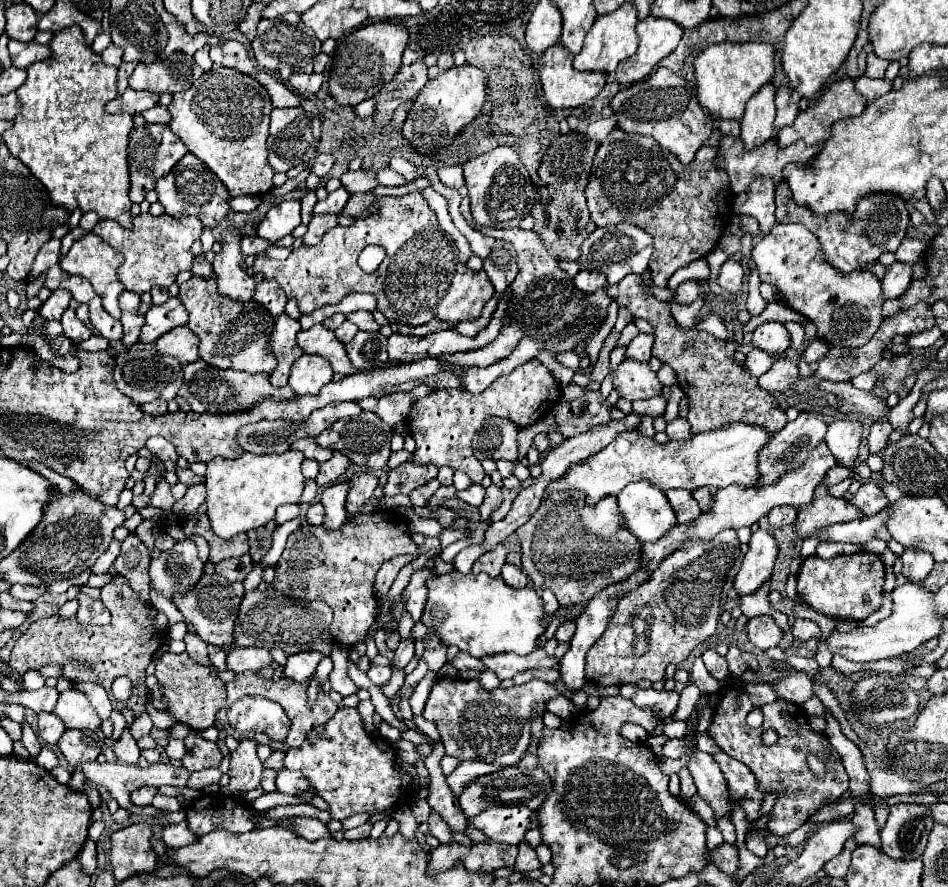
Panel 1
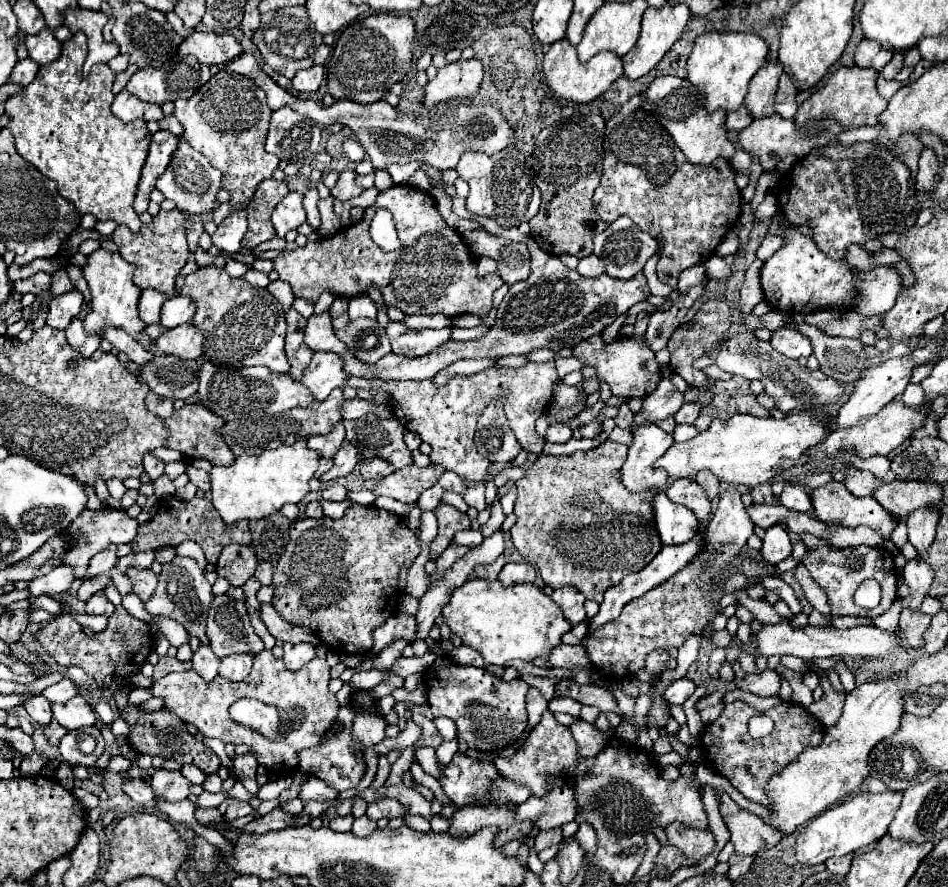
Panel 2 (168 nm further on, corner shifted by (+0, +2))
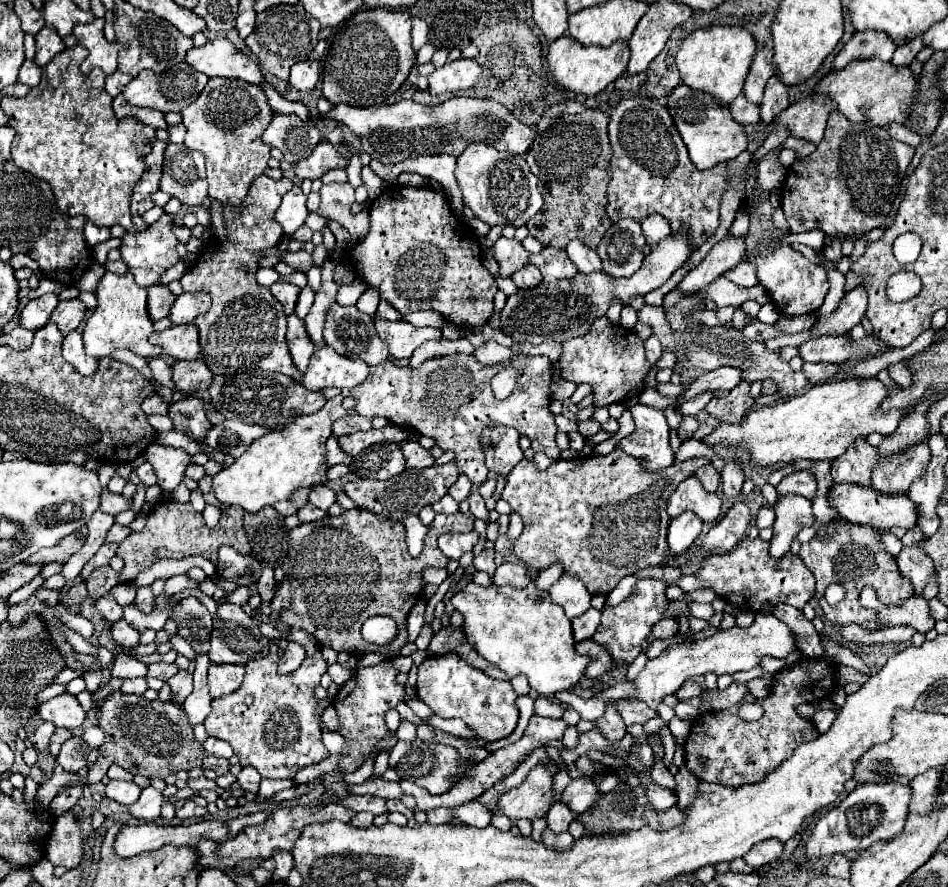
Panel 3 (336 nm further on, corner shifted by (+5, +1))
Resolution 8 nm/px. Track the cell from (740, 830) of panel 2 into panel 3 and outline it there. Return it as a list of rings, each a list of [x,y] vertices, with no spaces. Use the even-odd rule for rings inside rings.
[[[771,838],[771,842],[757,842],[753,846],[753,850],[749,850],[743,858],[749,866],[759,868],[763,864],[769,864],[769,862],[777,860],[781,856],[781,852],[783,852],[783,842],[775,842]]]

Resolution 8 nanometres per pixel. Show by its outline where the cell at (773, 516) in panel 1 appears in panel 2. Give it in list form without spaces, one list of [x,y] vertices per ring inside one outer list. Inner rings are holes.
[[[784,485],[784,491],[780,495],[780,505],[802,511],[802,513],[810,511],[810,507],[812,507],[810,495],[804,489],[800,489],[798,485]]]

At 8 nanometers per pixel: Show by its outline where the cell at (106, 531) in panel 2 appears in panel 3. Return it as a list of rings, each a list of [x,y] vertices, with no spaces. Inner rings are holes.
[[[113,524],[113,528],[111,528],[111,530],[109,530],[109,534],[107,534],[107,542],[115,542],[115,544],[119,544],[119,542],[123,542],[129,534],[131,534],[129,526]]]

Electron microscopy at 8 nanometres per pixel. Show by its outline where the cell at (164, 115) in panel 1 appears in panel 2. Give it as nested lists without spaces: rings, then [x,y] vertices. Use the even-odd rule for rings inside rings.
[[[166,115],[160,123],[160,129],[166,129],[166,131],[170,131],[170,133],[174,133],[174,135],[182,135],[182,125],[176,121],[176,117],[174,115]]]

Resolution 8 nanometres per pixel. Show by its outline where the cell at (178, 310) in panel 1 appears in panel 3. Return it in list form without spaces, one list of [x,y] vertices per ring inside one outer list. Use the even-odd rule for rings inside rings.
[[[193,292],[177,296],[169,318],[173,324],[191,324],[199,314],[205,314],[211,308],[211,296],[207,292]]]

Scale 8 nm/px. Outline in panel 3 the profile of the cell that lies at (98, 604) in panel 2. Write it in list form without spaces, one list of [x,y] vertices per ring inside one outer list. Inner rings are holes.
[[[111,594],[95,600],[95,608],[97,608],[97,610],[101,612],[101,616],[103,616],[107,622],[111,622],[111,624],[115,624],[115,622],[119,622],[119,620],[123,618],[123,608],[113,600]]]

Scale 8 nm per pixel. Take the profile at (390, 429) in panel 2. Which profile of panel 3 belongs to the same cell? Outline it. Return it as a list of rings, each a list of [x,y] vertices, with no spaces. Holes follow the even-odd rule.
[[[401,442],[401,448],[407,458],[407,468],[429,468],[435,464],[431,450],[425,450],[419,442]]]

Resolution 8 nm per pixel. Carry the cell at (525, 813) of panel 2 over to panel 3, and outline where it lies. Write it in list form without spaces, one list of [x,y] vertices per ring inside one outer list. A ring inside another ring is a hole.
[[[581,776],[581,778],[571,780],[571,784],[563,790],[561,802],[565,802],[575,814],[581,814],[595,804],[599,794],[601,792],[599,792],[599,786],[595,784],[595,780]]]

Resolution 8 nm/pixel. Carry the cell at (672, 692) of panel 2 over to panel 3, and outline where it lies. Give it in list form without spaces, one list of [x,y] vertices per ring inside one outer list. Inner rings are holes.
[[[687,680],[681,688],[679,688],[679,692],[675,694],[679,700],[693,700],[693,698],[697,698],[699,694],[703,692],[703,688],[701,688],[701,684],[697,682],[697,680]]]

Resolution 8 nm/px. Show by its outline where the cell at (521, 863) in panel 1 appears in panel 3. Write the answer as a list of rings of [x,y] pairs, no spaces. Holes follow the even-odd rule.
[[[557,802],[547,814],[547,824],[553,832],[565,832],[573,818],[575,818],[575,814],[571,814],[571,810],[563,802]]]

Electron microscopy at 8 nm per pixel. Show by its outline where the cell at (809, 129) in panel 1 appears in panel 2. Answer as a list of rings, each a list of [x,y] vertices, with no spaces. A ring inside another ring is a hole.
[[[840,67],[828,83],[818,89],[810,99],[806,99],[800,107],[798,113],[794,115],[794,123],[800,131],[808,129],[808,121],[822,121],[822,119],[834,119],[840,127],[844,129],[854,129],[862,125],[876,125],[878,115],[886,109],[886,99],[878,93],[876,89],[876,77],[878,73],[874,69],[864,69],[864,67]]]

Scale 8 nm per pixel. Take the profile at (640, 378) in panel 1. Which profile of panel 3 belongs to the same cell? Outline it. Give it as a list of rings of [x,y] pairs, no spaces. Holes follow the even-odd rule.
[[[607,316],[597,318],[591,324],[591,330],[585,336],[571,338],[563,342],[563,354],[559,360],[561,376],[575,384],[589,384],[595,394],[595,406],[609,404],[625,404],[627,400],[639,396],[643,392],[643,380],[651,370],[645,360],[643,340],[633,332],[619,324],[611,324]]]

